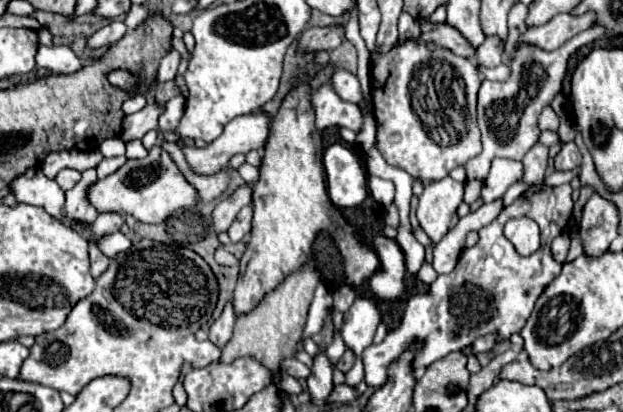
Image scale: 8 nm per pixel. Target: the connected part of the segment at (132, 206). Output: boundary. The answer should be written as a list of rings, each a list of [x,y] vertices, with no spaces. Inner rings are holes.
[[[155,145],[145,159],[129,159],[119,171],[89,187],[89,203],[97,213],[127,213],[143,223],[163,223],[173,211],[195,205],[197,191],[183,179],[169,153]]]

